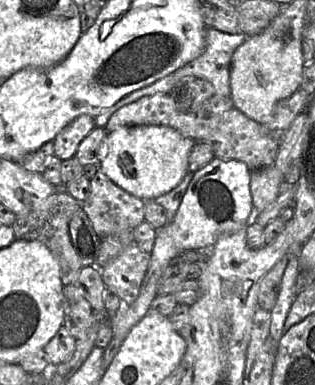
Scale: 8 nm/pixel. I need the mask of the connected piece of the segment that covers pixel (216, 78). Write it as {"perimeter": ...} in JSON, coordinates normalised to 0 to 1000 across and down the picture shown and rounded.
{"perimeter":[[[654,73],[648,99],[648,132],[622,153],[556,182],[549,190],[524,197],[521,203],[419,239],[416,244],[378,260],[349,281],[330,286],[308,304],[302,304],[305,330],[333,332],[352,299],[384,278],[406,273],[460,249],[537,242],[537,236],[565,210],[600,197],[619,197],[663,210],[679,226],[683,244],[705,252],[730,252],[730,192],[737,148],[746,132],[778,109],[784,94],[771,86],[730,88],[692,81],[679,73]]]}

